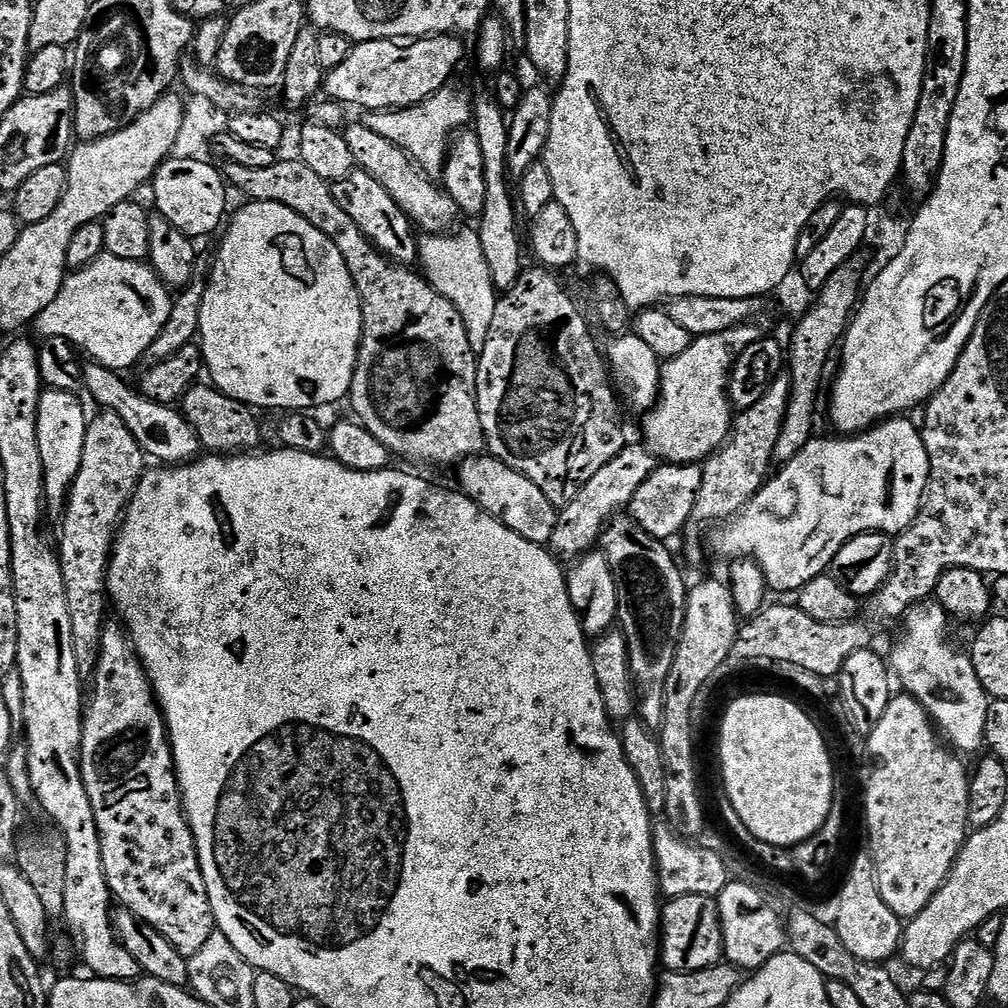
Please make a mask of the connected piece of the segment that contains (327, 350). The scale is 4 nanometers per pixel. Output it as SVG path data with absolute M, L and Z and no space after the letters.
M253 200L245 205L245 208L231 213L230 223L223 229L222 235L219 237L219 239L221 238L220 249L216 254L214 253L214 259L211 261L208 285L205 297L202 298L198 345L203 356L203 367L206 369L207 379L213 388L248 405L253 410L260 410L260 408L314 410L310 408L324 408L327 404L338 403L340 399L343 401L352 388L354 370L358 362L358 350L362 338L362 302L358 290L354 286L354 278L350 278L350 270L346 270L346 261L342 259L342 250L338 250L338 246L334 246L334 242L330 242L330 238L326 238L326 234L322 234L322 230L310 226L310 222L306 222L306 218L294 214L294 210L290 210L278 202Z

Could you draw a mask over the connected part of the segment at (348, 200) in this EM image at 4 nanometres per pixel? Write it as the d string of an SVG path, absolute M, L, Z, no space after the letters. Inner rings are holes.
M354 170L349 176L332 185L332 193L334 202L338 202L338 206L342 206L342 211L352 219L354 226L358 226L358 230L362 230L362 234L366 234L368 241L383 256L405 266L411 265L411 260L417 259L418 236L414 231L412 221L400 209L398 202L394 202L394 198L390 198L390 193L375 178L370 178L370 174Z

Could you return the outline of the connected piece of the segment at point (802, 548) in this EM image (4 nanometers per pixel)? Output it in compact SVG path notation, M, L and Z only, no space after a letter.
M889 418L866 432L836 439L840 440L814 438L809 442L790 463L764 481L758 494L712 540L713 550L725 556L725 561L747 558L758 562L773 593L799 593L806 582L831 569L833 558L846 542L867 532L883 532L895 538L912 525L920 512L930 478L930 458L917 425L912 425L908 418Z

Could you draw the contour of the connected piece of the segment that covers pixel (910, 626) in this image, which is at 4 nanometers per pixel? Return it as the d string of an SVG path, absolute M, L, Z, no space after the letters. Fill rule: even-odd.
M915 604L902 617L904 629L900 632L900 641L892 648L890 672L900 679L904 687L901 689L928 711L929 718L947 747L960 754L979 753L984 748L986 710L990 697L982 682L978 682L971 655L967 651L959 652L948 641L948 623L950 617L940 604Z

